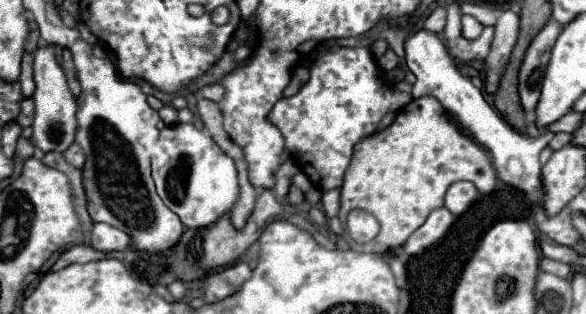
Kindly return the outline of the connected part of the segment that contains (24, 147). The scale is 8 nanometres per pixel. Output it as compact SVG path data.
M20 138L18 140L18 148L16 148L16 158L30 158L34 154L34 146L28 138Z

